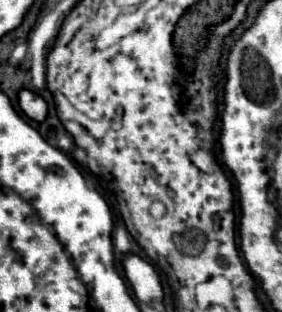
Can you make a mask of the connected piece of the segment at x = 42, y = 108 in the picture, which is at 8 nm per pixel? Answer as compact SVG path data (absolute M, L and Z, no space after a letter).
M20 90L18 104L20 104L22 112L28 118L36 120L36 122L42 122L48 116L48 104L46 104L46 100L42 96L38 96L36 92L32 92L32 90Z

